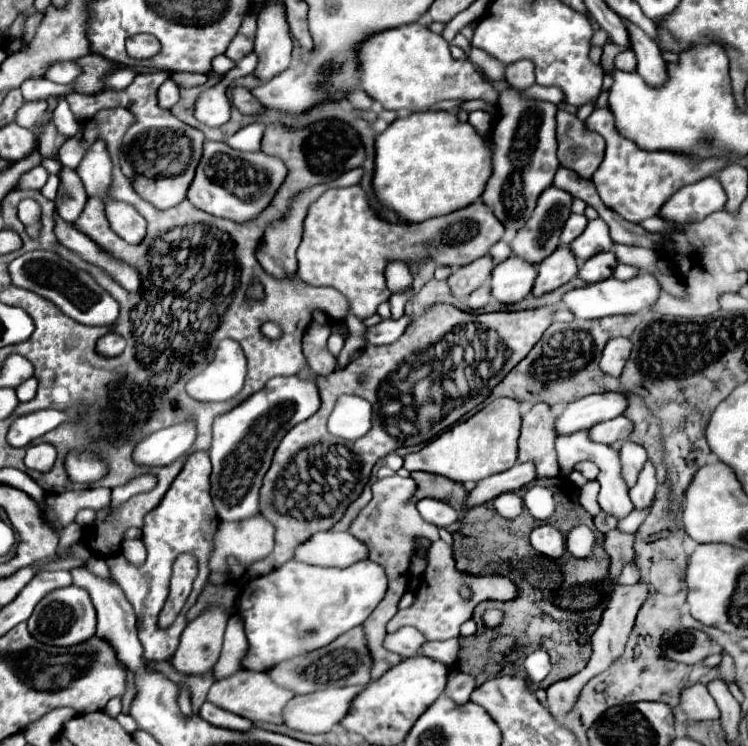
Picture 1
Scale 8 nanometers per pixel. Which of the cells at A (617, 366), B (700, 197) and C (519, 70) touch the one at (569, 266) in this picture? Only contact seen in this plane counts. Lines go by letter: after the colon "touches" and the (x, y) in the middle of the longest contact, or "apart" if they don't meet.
A: apart
B: apart
C: apart

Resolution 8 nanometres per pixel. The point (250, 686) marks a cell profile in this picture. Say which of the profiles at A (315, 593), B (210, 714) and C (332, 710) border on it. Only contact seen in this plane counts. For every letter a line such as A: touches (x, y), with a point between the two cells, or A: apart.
A: touches (253, 670)
B: touches (231, 712)
C: touches (286, 704)

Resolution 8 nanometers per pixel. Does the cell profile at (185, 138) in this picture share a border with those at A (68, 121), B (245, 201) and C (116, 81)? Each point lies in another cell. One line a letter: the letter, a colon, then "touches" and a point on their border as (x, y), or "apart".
A: touches (71, 110)
B: touches (195, 170)
C: touches (125, 86)

